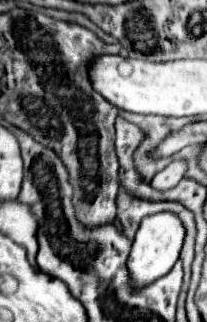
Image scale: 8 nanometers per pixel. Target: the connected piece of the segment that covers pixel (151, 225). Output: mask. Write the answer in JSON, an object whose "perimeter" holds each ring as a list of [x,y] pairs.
{"perimeter":[[[158,212],[154,216],[144,218],[140,222],[140,228],[136,232],[132,252],[128,258],[128,270],[132,276],[132,284],[136,288],[142,288],[148,282],[154,282],[156,278],[162,278],[164,274],[168,274],[168,270],[176,264],[176,260],[180,256],[184,236],[186,236],[186,228],[174,212]]]}

